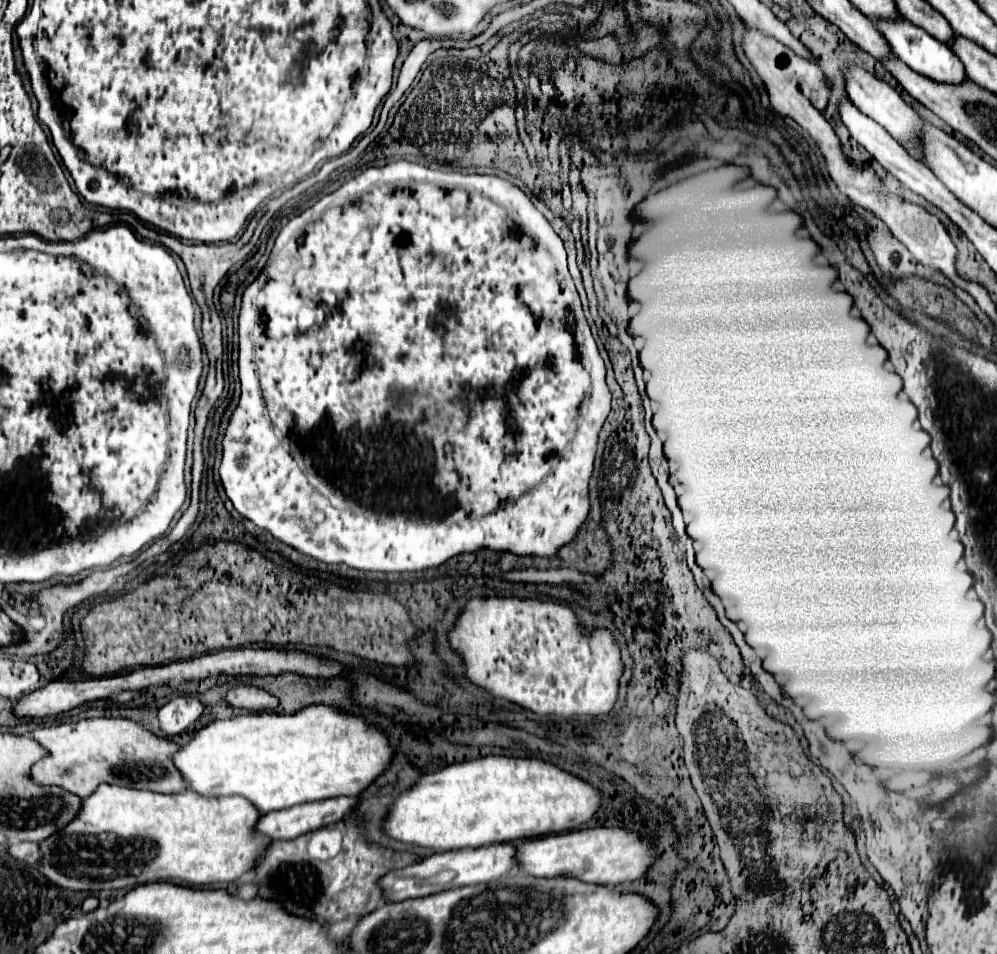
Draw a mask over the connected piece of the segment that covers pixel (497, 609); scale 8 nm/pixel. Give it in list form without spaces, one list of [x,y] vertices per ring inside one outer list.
[[[472,597],[466,601],[466,605],[460,609],[454,625],[448,627],[446,631],[446,639],[450,649],[462,659],[464,663],[464,677],[474,683],[476,687],[488,691],[494,699],[506,699],[514,705],[520,705],[528,711],[534,711],[538,715],[558,715],[558,717],[572,717],[572,715],[606,715],[614,709],[614,703],[618,699],[618,689],[620,689],[620,677],[624,673],[624,663],[622,663],[622,655],[620,655],[620,645],[616,643],[616,637],[612,631],[604,629],[604,627],[594,627],[592,631],[584,629],[580,625],[578,615],[568,607],[568,605],[560,605],[560,603],[552,603],[552,601],[540,601],[540,599],[530,599],[530,597]]]

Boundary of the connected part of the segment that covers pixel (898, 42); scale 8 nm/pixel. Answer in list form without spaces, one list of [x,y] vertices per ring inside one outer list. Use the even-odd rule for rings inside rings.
[[[870,17],[870,21],[882,33],[886,43],[892,47],[894,55],[898,59],[902,59],[914,71],[918,71],[926,77],[944,81],[944,83],[958,83],[958,79],[966,79],[966,73],[962,71],[962,63],[958,63],[958,59],[954,59],[954,55],[950,55],[950,49],[944,43],[940,43],[938,39],[928,35],[922,27],[910,23],[908,19],[902,19],[902,17],[896,17],[896,19],[874,19],[874,17]]]

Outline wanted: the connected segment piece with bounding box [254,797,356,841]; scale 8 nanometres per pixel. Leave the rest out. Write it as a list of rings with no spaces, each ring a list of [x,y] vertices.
[[[338,797],[272,811],[256,821],[254,831],[258,835],[270,837],[272,841],[296,839],[308,831],[316,831],[338,823],[354,807],[354,803],[356,803],[354,797]]]

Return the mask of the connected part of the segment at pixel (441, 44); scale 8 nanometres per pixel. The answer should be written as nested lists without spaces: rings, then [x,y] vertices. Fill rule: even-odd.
[[[424,39],[424,41],[420,41],[410,51],[410,55],[406,57],[406,61],[404,61],[404,65],[402,65],[400,71],[416,71],[416,75],[418,75],[420,67],[428,59],[428,55],[432,55],[436,49],[444,49],[444,47],[448,47],[446,41],[438,41],[438,39]]]

